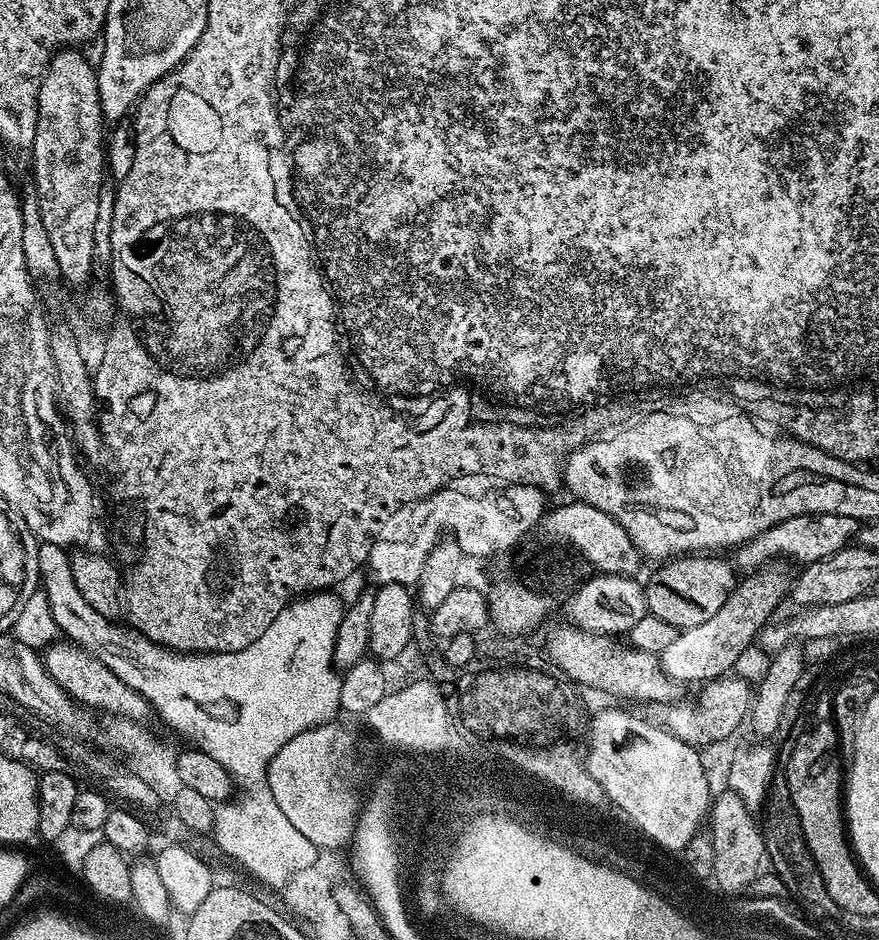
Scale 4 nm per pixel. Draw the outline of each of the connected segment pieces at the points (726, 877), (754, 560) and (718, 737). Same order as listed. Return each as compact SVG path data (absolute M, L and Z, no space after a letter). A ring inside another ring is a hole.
M727 790L713 799L708 815L708 833L714 846L713 883L732 894L741 893L756 876L760 864L763 865L764 838L753 813L743 803L741 798Z
M814 514L788 518L786 522L778 522L770 530L758 534L758 538L747 540L735 549L734 564L741 573L751 574L765 566L771 565L775 556L785 556L788 560L797 560L797 565L813 564L819 560L830 558L830 554L838 554L838 550L849 547L857 539L858 522L854 518L846 518L842 514Z
M736 674L722 676L718 680L709 680L699 689L700 697L689 704L677 702L669 704L663 709L659 723L665 732L669 732L674 738L692 745L699 750L708 744L716 744L727 741L736 732L740 723L745 723L750 712L750 705L754 699L753 689L748 688L744 680L739 680ZM704 688L704 689L703 689Z

